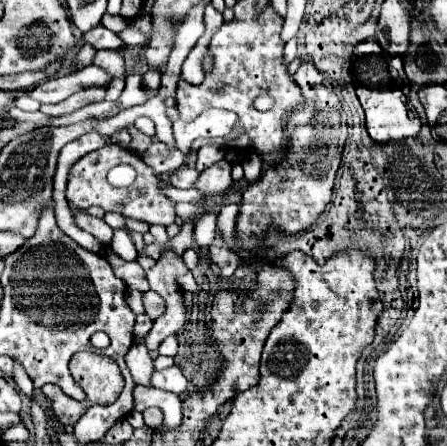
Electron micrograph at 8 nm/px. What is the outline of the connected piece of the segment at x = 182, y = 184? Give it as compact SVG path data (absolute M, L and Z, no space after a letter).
M183 165L183 167L179 167L179 169L177 169L177 173L173 173L173 175L171 175L171 185L179 187L179 189L193 187L193 183L199 179L199 175L201 175L201 173L199 173L197 169Z

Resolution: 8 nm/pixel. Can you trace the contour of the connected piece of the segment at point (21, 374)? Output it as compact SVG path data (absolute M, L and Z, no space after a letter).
M14 361L13 379L23 394L33 398L33 382L31 381L27 373L25 373L25 370L23 369L23 367L21 367L21 364L18 361Z

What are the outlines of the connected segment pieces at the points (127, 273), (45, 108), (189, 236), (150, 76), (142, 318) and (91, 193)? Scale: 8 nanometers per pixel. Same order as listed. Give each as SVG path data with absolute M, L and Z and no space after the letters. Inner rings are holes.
M109 247L103 251L103 257L109 261L115 275L127 283L129 289L137 289L137 291L147 291L149 289L149 283L145 279L145 271L137 261L127 263L123 259L117 259L117 255L113 255L113 251L109 251Z
M91 87L91 89L83 89L75 95L71 95L69 99L57 103L57 105L41 105L41 111L47 113L47 115L69 115L89 103L97 103L97 101L103 101L105 99L105 93L103 93L103 87Z
M191 221L185 223L185 225L181 227L181 233L179 233L169 245L173 247L173 251L177 251L179 255L183 255L183 251L193 245L193 223L191 223Z
M149 69L147 73L145 73L145 77L143 77L143 85L145 85L145 91L149 93L149 95L155 95L157 93L157 89L159 89L159 71L153 71L153 69Z
M139 313L135 319L135 331L133 333L135 333L135 337L145 337L151 331L151 327L153 327L151 317L147 313Z
M111 143L107 147L101 147L97 151L83 155L71 167L69 179L67 179L67 201L77 211L85 211L91 205L97 205L97 207L103 207L105 211L117 211L127 218L145 221L149 225L165 225L167 227L167 225L175 223L175 219L177 219L175 201L163 193L159 183L161 183L161 179L153 173L153 169L137 153ZM120 164L131 165L137 171L137 181L133 185L115 187L107 183L107 179L105 179L107 171Z

